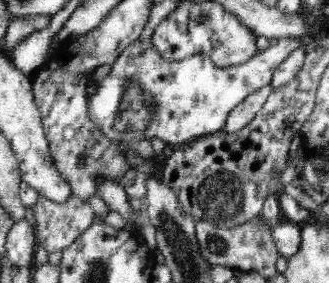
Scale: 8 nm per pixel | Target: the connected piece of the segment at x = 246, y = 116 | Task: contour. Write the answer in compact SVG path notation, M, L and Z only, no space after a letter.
M272 84L263 85L256 92L250 93L234 110L230 111L225 127L222 131L234 133L242 130L262 110L263 104L272 92Z

